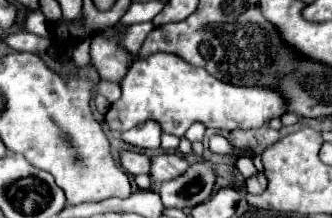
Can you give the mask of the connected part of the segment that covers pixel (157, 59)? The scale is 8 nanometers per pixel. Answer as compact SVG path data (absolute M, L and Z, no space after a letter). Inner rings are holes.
M152 22L130 25L122 37L128 51L134 53L136 65L124 77L122 97L112 103L106 113L106 125L110 131L120 133L128 131L144 121L156 121L162 127L162 133L170 133L182 137L188 127L196 121L204 123L206 129L218 131L236 131L236 129L258 129L266 125L270 119L280 117L284 113L284 99L280 95L272 95L272 91L260 91L258 87L232 87L228 83L218 81L204 69L192 67L178 55L156 53L148 59L140 59L138 51L147 35L154 28Z

